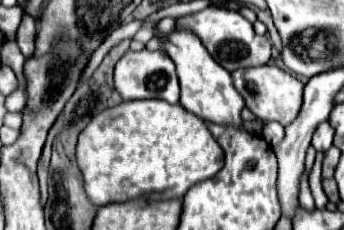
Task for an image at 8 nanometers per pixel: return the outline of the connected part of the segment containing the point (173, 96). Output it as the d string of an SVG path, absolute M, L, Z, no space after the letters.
M128 50L116 64L114 70L114 88L122 96L122 100L144 100L144 98L160 98L170 104L176 104L180 98L178 76L174 70L174 62L162 52L132 52Z

